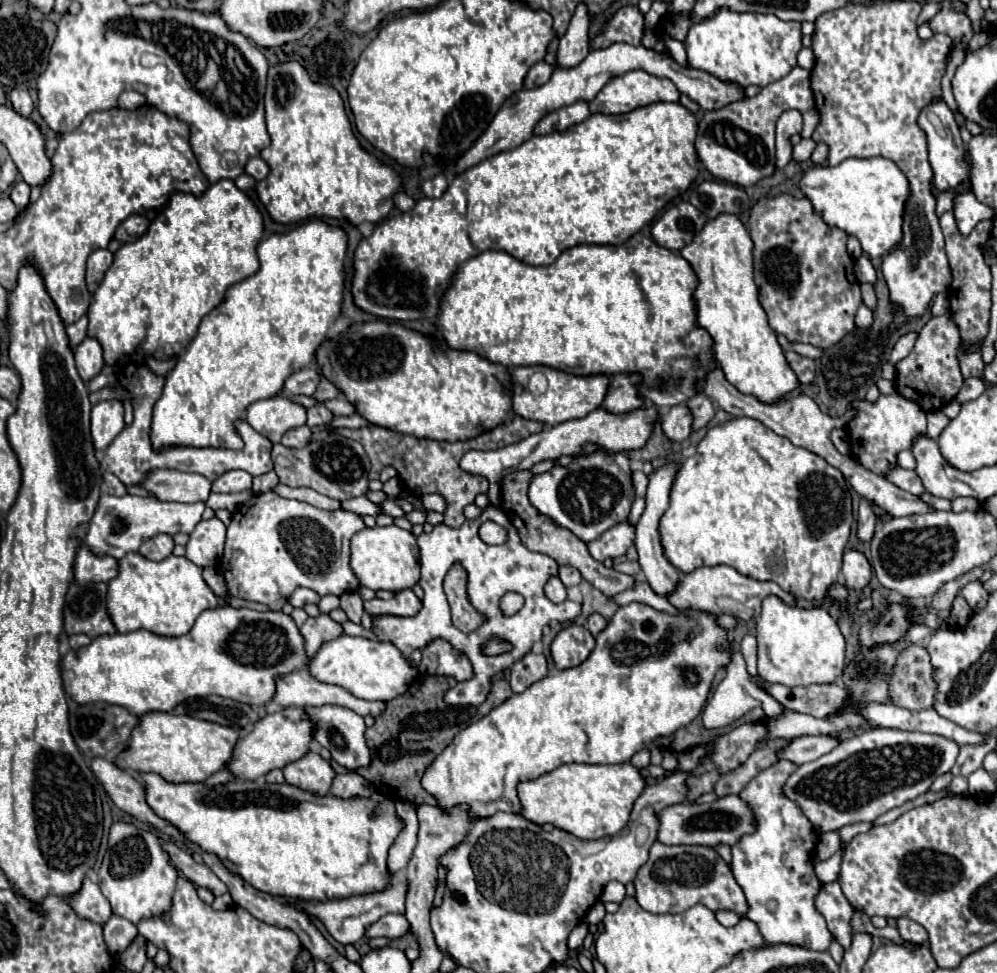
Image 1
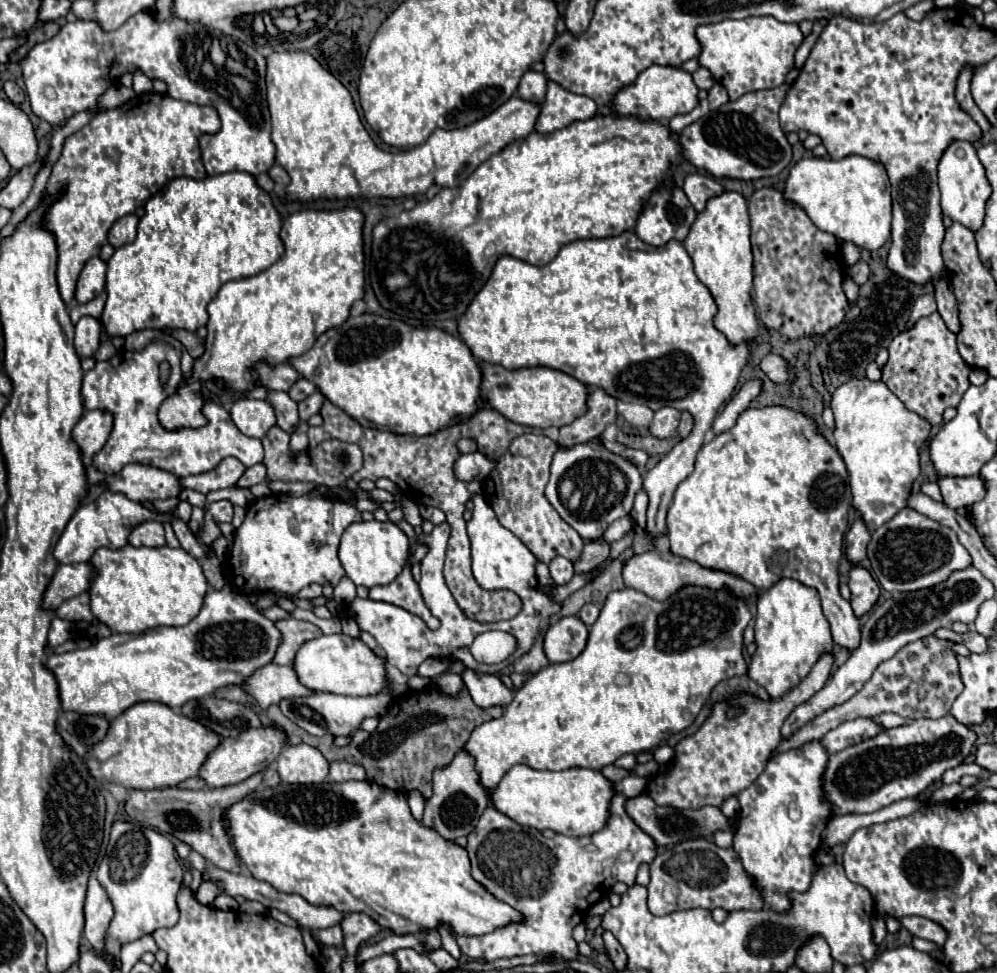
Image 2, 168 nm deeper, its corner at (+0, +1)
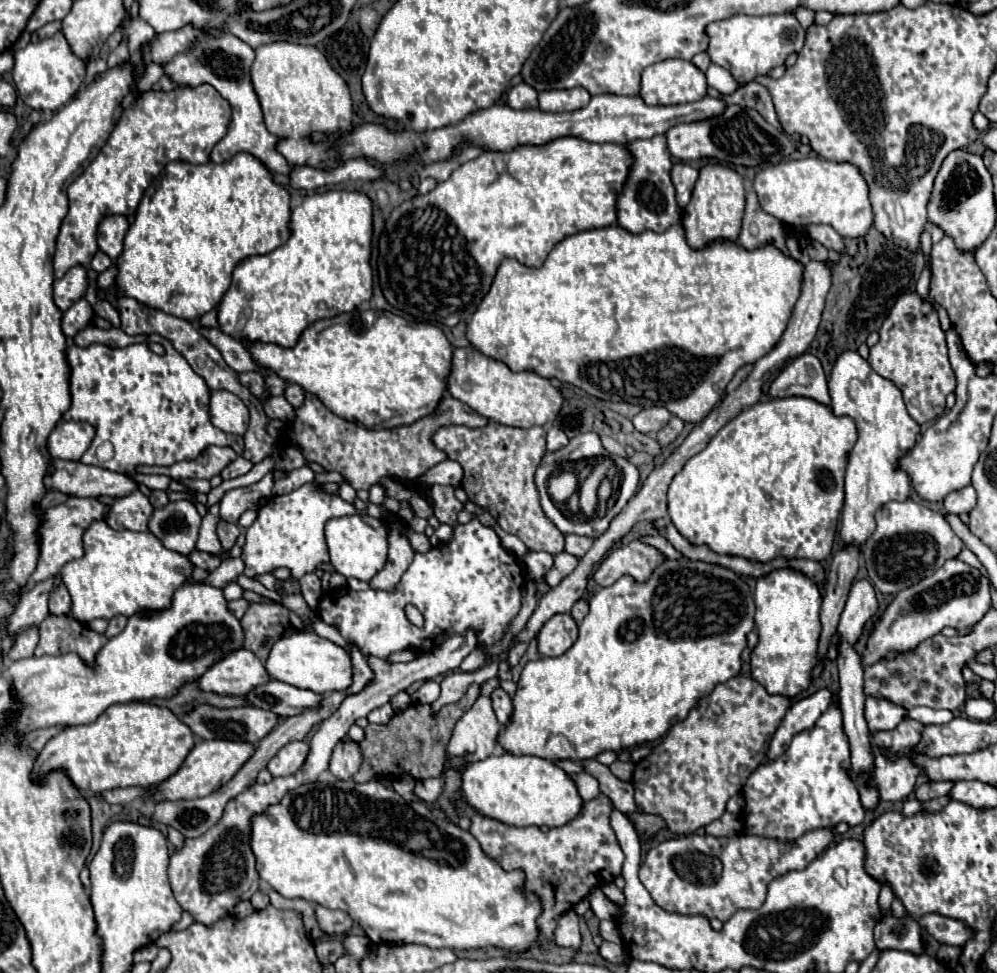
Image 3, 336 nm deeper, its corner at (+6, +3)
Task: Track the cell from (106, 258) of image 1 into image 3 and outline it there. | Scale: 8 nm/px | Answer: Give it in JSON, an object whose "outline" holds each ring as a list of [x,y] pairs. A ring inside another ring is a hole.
{"outline":[[[82,265],[72,267],[62,279],[54,281],[54,301],[56,305],[66,311],[70,305],[74,305],[74,301],[82,299],[88,291],[88,269]]]}

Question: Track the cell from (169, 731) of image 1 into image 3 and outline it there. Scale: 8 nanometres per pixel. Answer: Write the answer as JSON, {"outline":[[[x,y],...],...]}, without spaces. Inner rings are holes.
{"outline":[[[132,701],[124,705],[112,705],[94,723],[66,727],[60,735],[50,739],[46,747],[38,753],[38,759],[34,763],[34,777],[38,779],[50,769],[64,769],[68,777],[74,781],[74,785],[78,785],[78,789],[82,791],[90,789],[94,793],[102,793],[108,789],[130,787],[130,785],[146,787],[170,779],[180,769],[192,747],[194,747],[194,733],[170,709],[152,703]]]}

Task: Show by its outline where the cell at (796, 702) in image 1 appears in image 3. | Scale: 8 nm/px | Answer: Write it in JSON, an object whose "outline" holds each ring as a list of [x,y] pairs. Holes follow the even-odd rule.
{"outline":[[[668,559],[664,565],[658,567],[658,571],[650,577],[648,583],[636,583],[632,577],[620,577],[614,585],[598,589],[590,597],[590,613],[584,617],[580,623],[580,635],[576,643],[560,657],[544,657],[538,661],[528,661],[522,669],[522,675],[518,679],[518,689],[512,697],[512,717],[504,725],[504,733],[498,735],[498,745],[512,753],[512,755],[534,755],[542,757],[548,761],[560,761],[560,759],[570,759],[570,761],[586,761],[594,759],[596,755],[604,751],[622,751],[630,749],[642,743],[650,743],[666,735],[666,731],[674,725],[674,721],[684,721],[690,713],[690,709],[706,695],[714,691],[718,683],[728,681],[730,677],[736,677],[740,673],[740,653],[746,647],[746,633],[754,629],[754,599],[752,591],[746,585],[746,581],[732,573],[730,569],[718,567],[718,565],[708,565],[700,561],[690,561],[690,559],[680,559],[672,561]]]}

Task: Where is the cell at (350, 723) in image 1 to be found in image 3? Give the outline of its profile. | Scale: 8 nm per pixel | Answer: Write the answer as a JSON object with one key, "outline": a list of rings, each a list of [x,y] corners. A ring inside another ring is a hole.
{"outline":[[[270,681],[246,695],[256,707],[276,713],[278,717],[294,717],[306,709],[318,709],[322,705],[322,695],[310,689],[300,689],[282,681]]]}

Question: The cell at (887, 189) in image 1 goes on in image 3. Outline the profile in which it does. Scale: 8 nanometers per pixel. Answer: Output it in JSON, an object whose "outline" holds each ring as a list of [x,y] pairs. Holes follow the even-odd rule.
{"outline":[[[822,157],[784,161],[760,171],[756,175],[754,189],[758,193],[760,207],[792,227],[830,225],[842,237],[858,239],[864,237],[874,223],[868,183],[852,163],[836,163]]]}

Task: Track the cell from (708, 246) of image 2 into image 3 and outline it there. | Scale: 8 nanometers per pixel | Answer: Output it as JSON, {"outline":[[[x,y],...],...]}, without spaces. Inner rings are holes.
{"outline":[[[706,165],[700,171],[700,177],[696,181],[692,201],[682,213],[682,225],[686,231],[686,241],[692,249],[704,249],[714,239],[730,239],[732,243],[738,241],[740,229],[742,229],[742,217],[744,217],[744,185],[742,177],[722,165]]]}

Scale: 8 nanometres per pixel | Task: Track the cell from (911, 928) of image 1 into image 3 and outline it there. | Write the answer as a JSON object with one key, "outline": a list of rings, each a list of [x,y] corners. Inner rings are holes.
{"outline":[[[924,915],[918,919],[920,927],[930,933],[936,941],[946,943],[946,945],[956,945],[962,947],[970,939],[970,931],[956,919],[942,917],[942,915]]]}

